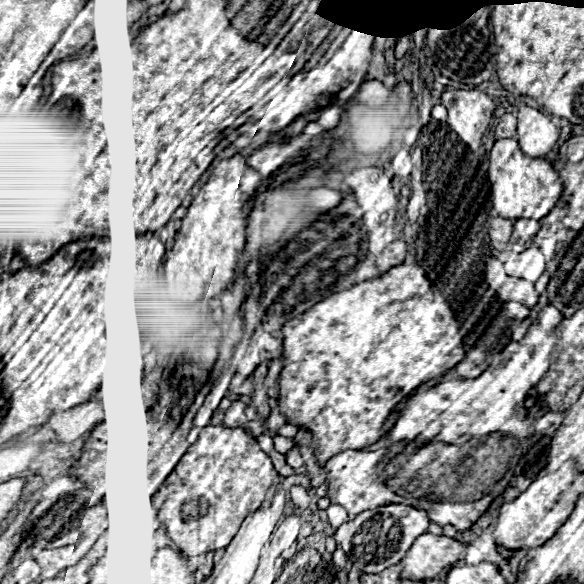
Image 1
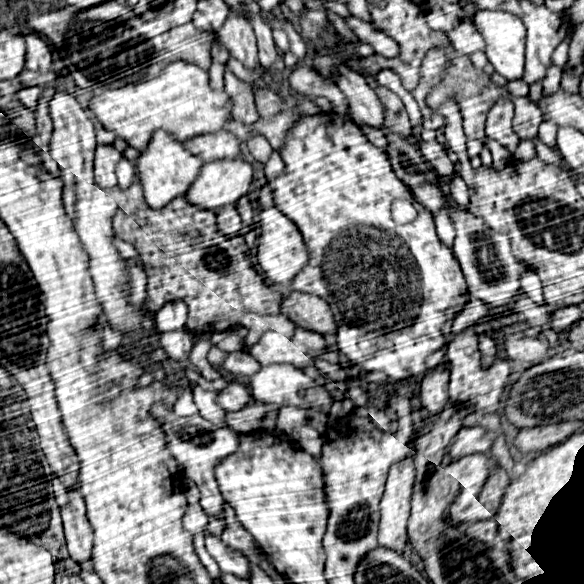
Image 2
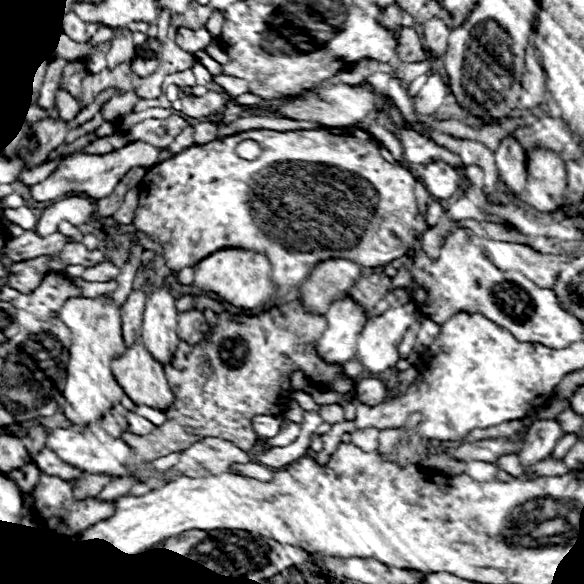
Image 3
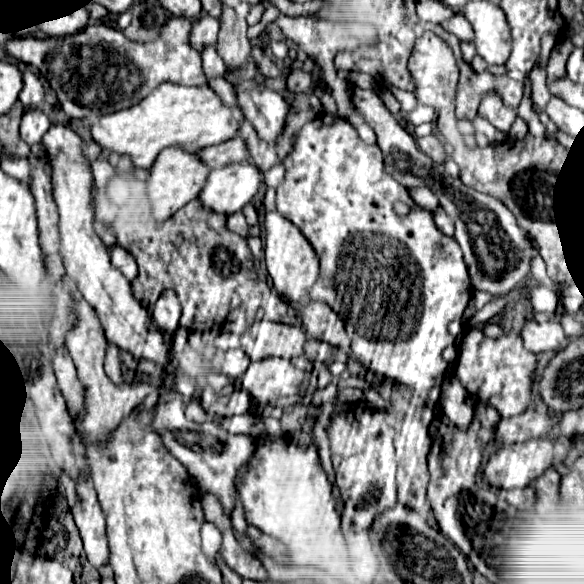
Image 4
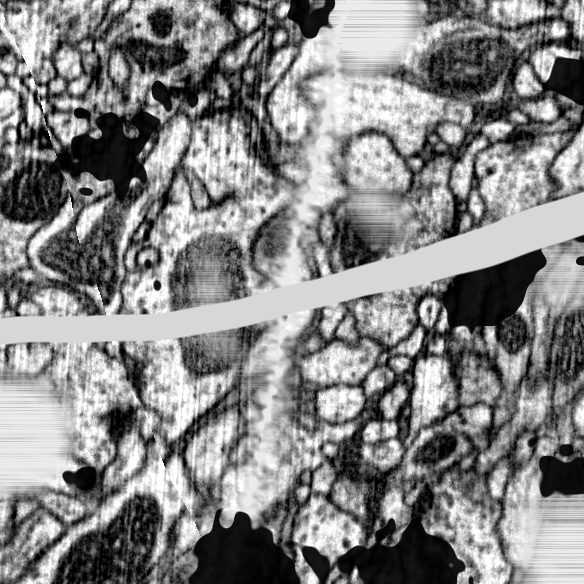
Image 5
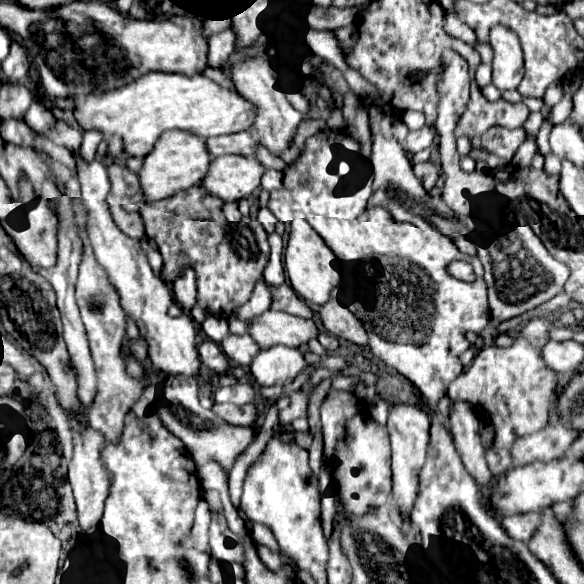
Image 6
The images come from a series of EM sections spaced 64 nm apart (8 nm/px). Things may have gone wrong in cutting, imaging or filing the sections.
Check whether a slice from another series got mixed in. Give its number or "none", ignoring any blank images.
1

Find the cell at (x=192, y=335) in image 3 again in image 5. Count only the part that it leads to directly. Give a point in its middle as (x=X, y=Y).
(x=327, y=228)

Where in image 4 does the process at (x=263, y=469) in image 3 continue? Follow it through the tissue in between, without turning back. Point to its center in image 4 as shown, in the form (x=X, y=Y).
(x=112, y=361)

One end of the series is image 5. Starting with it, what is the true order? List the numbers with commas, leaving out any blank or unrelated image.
5, 6, 4, 2, 3

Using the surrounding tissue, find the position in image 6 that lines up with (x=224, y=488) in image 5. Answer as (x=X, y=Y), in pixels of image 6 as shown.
(x=387, y=458)

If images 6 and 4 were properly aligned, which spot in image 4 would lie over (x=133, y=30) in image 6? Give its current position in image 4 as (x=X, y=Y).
(x=137, y=45)

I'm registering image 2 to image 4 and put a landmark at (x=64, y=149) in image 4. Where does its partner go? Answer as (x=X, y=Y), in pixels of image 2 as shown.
(x=68, y=118)

